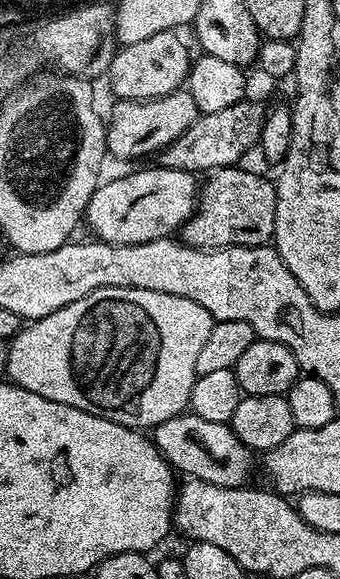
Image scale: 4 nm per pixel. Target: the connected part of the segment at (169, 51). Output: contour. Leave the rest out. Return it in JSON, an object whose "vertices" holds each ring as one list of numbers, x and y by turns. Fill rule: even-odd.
{"vertices":[[178,30,153,33,153,37,145,37,145,41,122,45,116,50,106,72,116,100,165,97,186,84,193,55,187,52,187,43,179,35,182,34]]}

